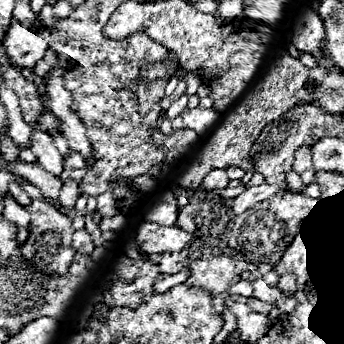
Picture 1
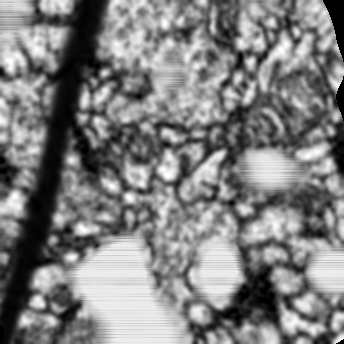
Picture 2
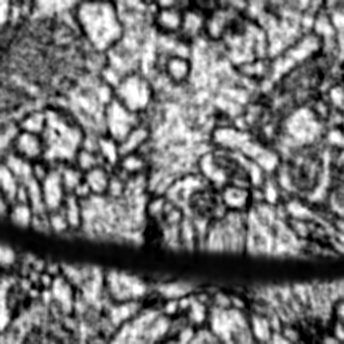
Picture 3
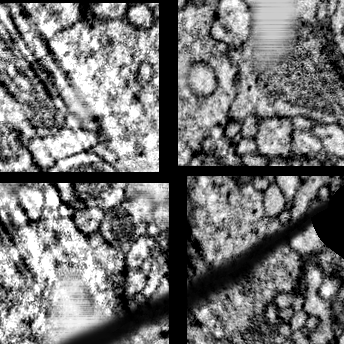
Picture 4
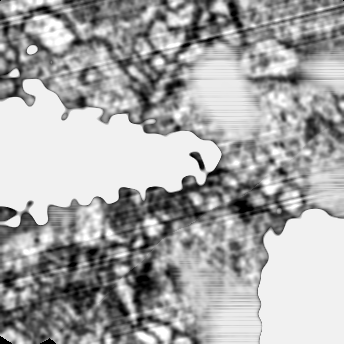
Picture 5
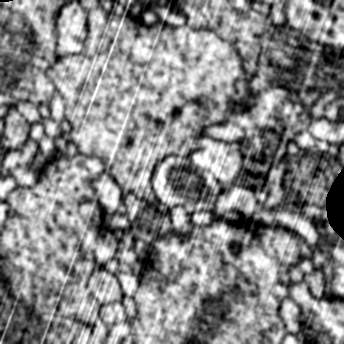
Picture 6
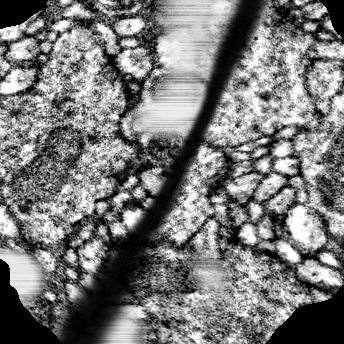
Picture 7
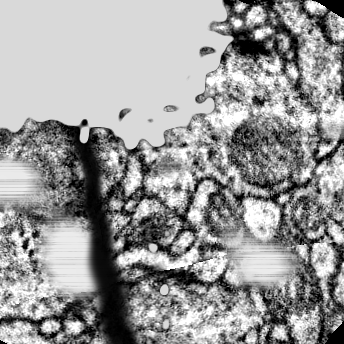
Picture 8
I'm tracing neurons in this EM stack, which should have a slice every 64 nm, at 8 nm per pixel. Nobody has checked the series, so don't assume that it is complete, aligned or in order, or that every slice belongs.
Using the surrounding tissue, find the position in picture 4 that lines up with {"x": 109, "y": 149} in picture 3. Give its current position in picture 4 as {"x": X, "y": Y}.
{"x": 227, "y": 131}

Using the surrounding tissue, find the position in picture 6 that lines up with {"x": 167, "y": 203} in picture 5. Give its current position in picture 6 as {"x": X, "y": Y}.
{"x": 155, "y": 216}

